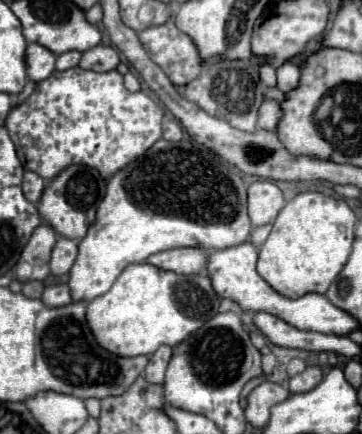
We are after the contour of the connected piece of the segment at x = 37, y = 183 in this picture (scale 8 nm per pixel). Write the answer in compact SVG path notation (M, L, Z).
M26 172L26 174L24 174L22 188L24 188L24 196L26 196L30 202L38 204L40 196L42 196L42 192L44 192L44 186L46 186L46 182L44 182L38 174L34 174L34 172Z

